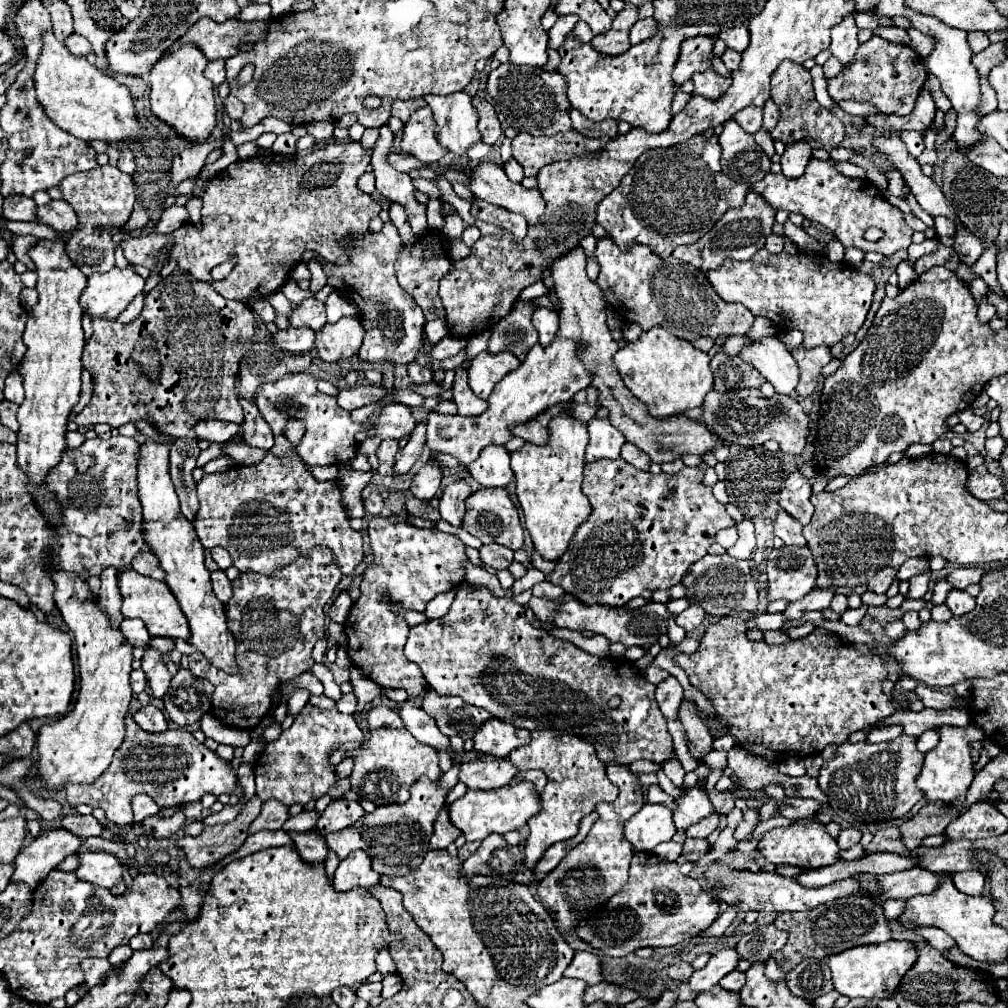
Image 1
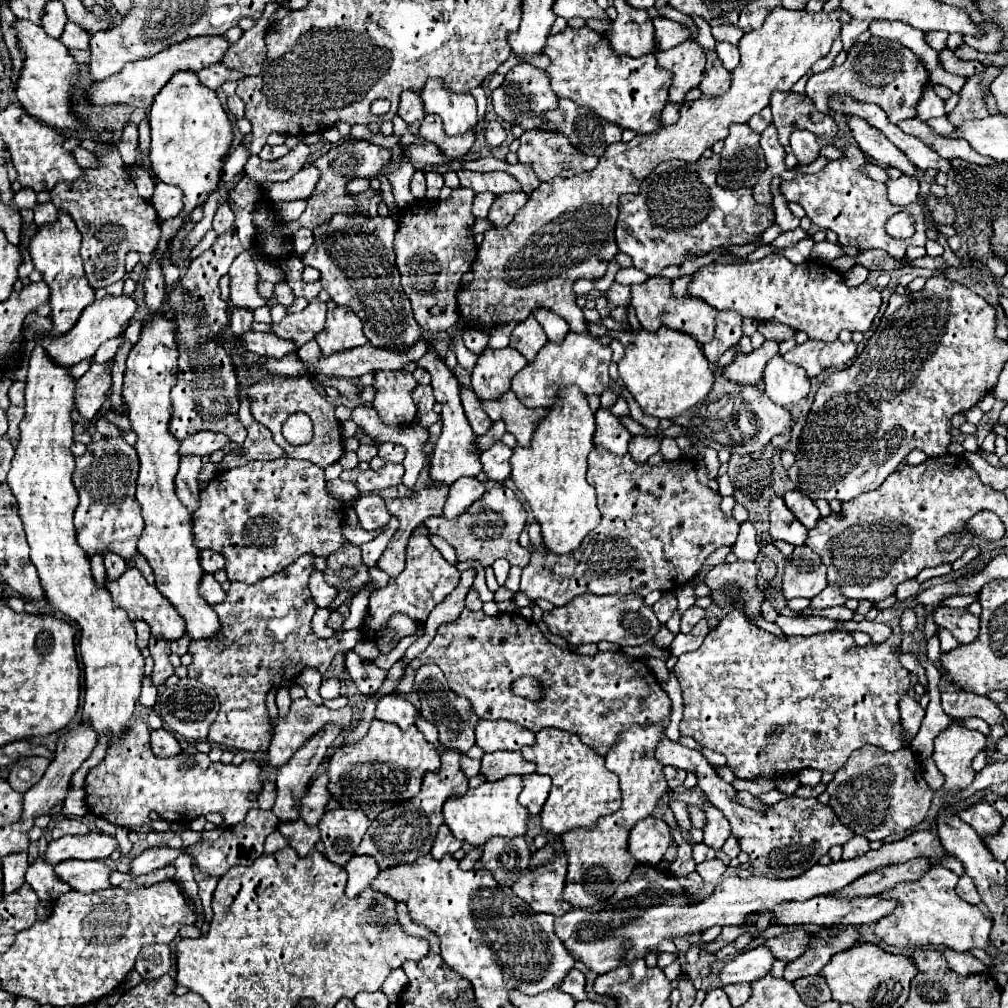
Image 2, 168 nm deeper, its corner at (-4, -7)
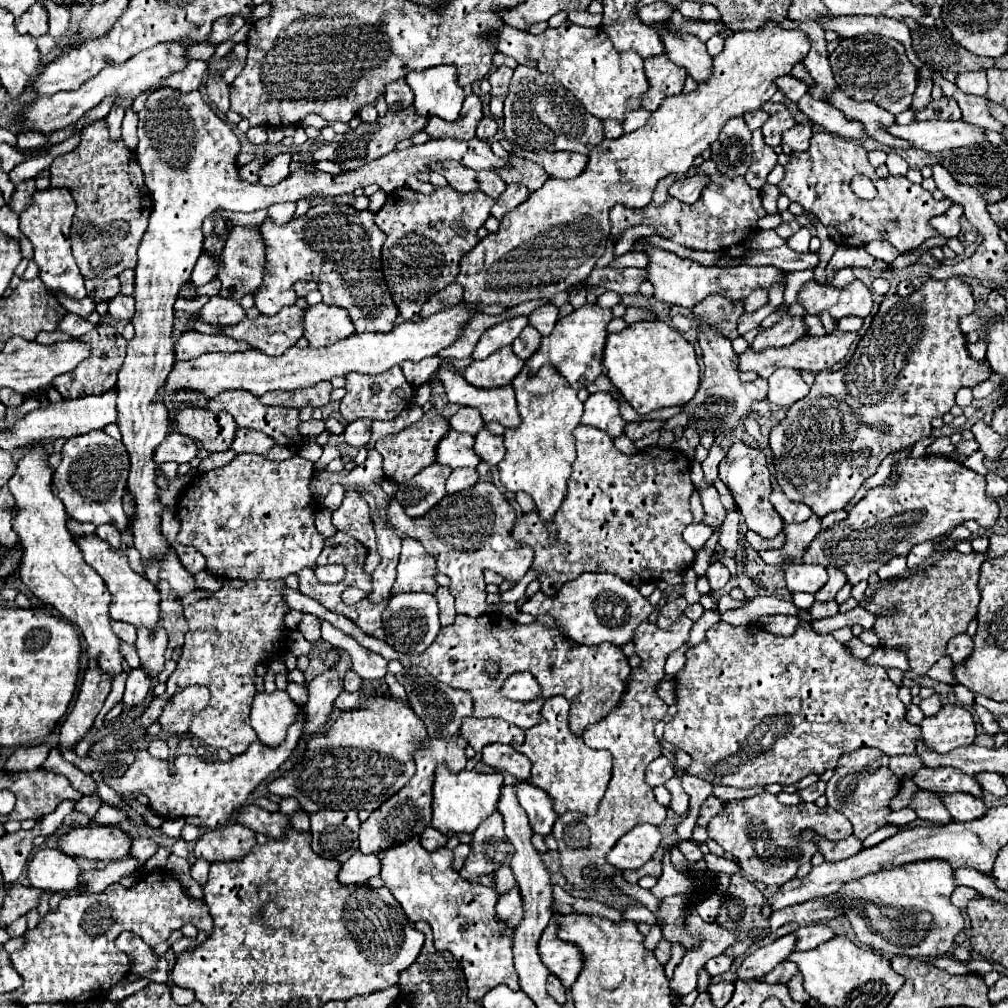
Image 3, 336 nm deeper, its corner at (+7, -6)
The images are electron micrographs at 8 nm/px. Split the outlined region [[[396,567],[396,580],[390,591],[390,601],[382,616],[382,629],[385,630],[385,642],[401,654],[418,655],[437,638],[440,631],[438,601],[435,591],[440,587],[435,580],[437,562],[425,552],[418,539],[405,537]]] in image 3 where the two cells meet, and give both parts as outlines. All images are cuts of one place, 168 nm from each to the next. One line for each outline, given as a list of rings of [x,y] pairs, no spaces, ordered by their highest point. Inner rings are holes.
[[[405,537],[396,567],[396,580],[391,588],[390,596],[406,592],[425,592],[435,594],[440,587],[435,580],[437,562],[432,555],[425,552],[418,539]]]
[[[406,592],[390,596],[389,606],[382,616],[385,642],[401,654],[418,655],[437,638],[440,631],[438,601],[425,592]]]

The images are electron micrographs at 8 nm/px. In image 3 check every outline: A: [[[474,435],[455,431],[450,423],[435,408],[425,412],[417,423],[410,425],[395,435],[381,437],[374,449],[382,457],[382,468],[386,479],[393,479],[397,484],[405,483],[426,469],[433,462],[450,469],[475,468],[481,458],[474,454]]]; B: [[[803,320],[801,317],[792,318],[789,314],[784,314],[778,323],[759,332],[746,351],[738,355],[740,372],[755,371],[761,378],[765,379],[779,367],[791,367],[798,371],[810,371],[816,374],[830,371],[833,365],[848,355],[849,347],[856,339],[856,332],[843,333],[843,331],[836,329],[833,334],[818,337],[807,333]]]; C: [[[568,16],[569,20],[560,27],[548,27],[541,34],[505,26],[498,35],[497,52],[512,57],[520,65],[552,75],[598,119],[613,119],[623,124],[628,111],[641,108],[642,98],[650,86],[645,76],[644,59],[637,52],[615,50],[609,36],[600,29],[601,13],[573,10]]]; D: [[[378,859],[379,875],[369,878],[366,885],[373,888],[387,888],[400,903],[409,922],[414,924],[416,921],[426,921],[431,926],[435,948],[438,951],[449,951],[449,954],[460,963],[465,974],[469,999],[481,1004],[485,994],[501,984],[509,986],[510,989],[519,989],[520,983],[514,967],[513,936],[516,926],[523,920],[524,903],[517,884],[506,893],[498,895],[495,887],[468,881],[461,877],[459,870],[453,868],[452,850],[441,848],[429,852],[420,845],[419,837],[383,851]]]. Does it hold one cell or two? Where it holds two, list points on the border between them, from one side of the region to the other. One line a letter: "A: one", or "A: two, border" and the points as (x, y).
A: two, border (450, 428), (436, 443), (436, 447), (433, 450), (434, 461)
B: two, border (806, 333), (781, 347), (768, 347), (754, 351), (750, 345)
C: two, border (568, 21), (570, 20), (575, 24), (583, 26), (599, 28)
D: two, border (499, 895), (495, 905), (496, 915), (515, 927)

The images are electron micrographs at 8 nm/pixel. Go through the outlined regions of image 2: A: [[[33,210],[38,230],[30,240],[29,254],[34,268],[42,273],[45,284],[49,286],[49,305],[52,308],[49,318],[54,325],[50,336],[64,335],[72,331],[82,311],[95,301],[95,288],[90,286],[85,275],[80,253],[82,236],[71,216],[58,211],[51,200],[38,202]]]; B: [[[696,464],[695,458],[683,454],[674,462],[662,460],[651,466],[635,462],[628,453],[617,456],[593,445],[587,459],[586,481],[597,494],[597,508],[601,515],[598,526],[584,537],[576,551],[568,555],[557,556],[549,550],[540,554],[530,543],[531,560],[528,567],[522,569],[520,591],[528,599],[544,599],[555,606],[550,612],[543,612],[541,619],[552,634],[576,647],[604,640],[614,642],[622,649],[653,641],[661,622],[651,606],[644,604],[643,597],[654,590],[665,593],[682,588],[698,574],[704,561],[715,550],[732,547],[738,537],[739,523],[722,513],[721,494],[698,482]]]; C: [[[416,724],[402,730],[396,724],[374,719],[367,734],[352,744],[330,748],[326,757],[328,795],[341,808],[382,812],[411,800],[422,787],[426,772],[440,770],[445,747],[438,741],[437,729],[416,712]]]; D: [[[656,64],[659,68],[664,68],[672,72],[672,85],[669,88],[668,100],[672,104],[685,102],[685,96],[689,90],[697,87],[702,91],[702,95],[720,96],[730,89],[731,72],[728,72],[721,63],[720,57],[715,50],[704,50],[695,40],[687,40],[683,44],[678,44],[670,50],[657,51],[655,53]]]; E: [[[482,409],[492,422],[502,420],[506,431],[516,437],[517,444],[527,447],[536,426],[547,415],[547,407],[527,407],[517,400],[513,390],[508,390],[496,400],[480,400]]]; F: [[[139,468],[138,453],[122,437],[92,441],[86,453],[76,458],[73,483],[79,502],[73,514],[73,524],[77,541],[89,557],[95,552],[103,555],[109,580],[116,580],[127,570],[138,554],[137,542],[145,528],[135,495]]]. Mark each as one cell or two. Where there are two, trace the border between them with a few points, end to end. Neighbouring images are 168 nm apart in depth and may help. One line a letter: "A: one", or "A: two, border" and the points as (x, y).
A: two, border (59, 211), (56, 214), (55, 220), (37, 226)
B: two, border (643, 596), (632, 591), (625, 594), (585, 592), (576, 595), (564, 605), (555, 607)
C: two, border (414, 726), (422, 732), (440, 754)
D: two, border (705, 50), (704, 75), (698, 86)
E: one
F: two, border (102, 554), (106, 549), (110, 549), (129, 562)

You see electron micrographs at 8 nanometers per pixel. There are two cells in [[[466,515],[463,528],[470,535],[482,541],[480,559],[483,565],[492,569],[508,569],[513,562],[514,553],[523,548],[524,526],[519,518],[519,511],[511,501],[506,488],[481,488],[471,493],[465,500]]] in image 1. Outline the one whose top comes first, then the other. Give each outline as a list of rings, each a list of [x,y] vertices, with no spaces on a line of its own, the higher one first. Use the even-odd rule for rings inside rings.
[[[481,488],[471,493],[465,500],[466,515],[463,528],[470,535],[478,537],[482,544],[497,543],[504,545],[512,552],[523,548],[524,526],[519,518],[519,511],[511,501],[506,488]]]
[[[497,543],[482,544],[479,551],[482,564],[496,570],[508,569],[514,559],[512,549]]]

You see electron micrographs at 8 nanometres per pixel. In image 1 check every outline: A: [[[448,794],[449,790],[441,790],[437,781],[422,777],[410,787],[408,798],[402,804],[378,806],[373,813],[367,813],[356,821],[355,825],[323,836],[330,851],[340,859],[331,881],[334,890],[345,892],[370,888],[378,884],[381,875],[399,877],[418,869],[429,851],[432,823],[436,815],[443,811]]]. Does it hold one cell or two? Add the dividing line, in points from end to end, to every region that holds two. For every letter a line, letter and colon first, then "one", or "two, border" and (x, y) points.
A: two, border (340, 860), (352, 850), (361, 849), (367, 855), (371, 866), (380, 875)

